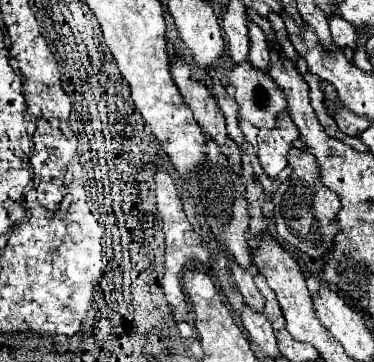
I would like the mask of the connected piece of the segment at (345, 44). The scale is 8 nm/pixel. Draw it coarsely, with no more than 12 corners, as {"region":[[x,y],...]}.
{"region":[[331,18],[329,28],[339,48],[357,48],[357,32],[341,18]]}

